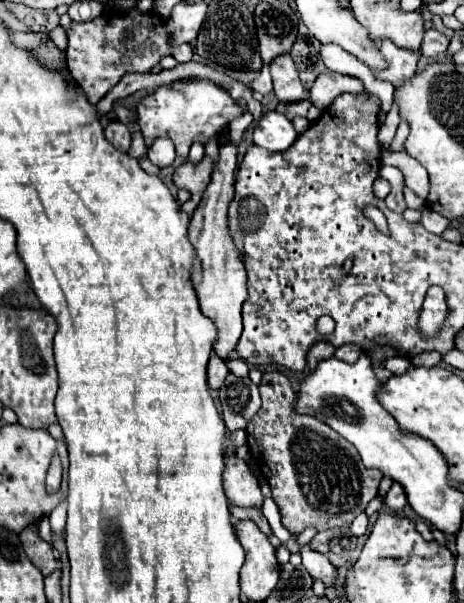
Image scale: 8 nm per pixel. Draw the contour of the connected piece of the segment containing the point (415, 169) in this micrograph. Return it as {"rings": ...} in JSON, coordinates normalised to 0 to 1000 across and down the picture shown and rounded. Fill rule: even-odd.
{"rings":[[[825,252],[825,272],[847,272],[856,279],[864,279],[873,289],[873,305],[903,325],[903,328],[920,328],[925,318],[925,299],[920,299],[920,285],[916,279],[907,279],[907,272],[899,265],[890,265],[877,252],[860,252],[860,255],[838,255]]]}

